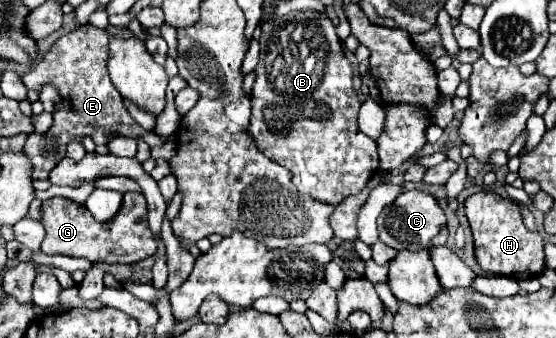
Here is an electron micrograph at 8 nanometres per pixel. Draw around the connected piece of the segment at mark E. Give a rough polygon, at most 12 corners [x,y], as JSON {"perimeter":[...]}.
{"perimeter":[[90,23],[60,37],[24,75],[62,105],[30,133],[32,179],[48,179],[66,143],[144,137],[106,69],[108,33]]}

